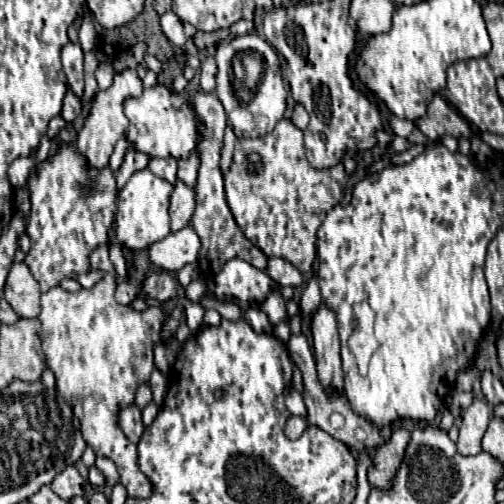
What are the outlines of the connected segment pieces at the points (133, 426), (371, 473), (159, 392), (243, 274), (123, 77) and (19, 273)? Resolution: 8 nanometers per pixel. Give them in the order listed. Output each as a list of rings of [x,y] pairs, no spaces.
[[[135,404],[119,408],[119,412],[117,412],[117,424],[127,434],[127,438],[133,440],[135,444],[137,444],[137,440],[141,438],[143,430],[145,430],[143,422],[141,422],[141,410]]]
[[[401,428],[401,430],[395,430],[391,438],[373,452],[373,462],[367,468],[367,480],[371,488],[391,490],[393,478],[403,462],[407,444],[409,444],[409,432]]]
[[[155,370],[155,372],[151,374],[149,386],[151,386],[151,390],[153,390],[153,402],[161,404],[161,400],[165,398],[165,386],[167,386],[167,378],[165,378],[165,376],[163,376],[159,370]]]
[[[233,258],[223,266],[223,270],[209,282],[209,290],[217,296],[233,296],[237,300],[261,302],[275,290],[275,280],[265,272],[241,258]]]
[[[123,70],[119,74],[115,74],[111,88],[107,90],[97,90],[97,94],[93,96],[93,104],[91,104],[91,112],[85,118],[83,130],[77,136],[77,150],[85,156],[85,160],[89,160],[89,164],[93,164],[95,168],[103,168],[109,162],[109,156],[113,152],[115,142],[123,136],[123,132],[129,126],[127,116],[123,114],[123,104],[129,98],[139,98],[143,92],[143,82],[137,76],[137,70]]]
[[[13,262],[3,286],[3,298],[21,318],[37,318],[37,312],[41,310],[39,296],[39,284],[33,280],[29,268],[25,268],[25,262]]]

